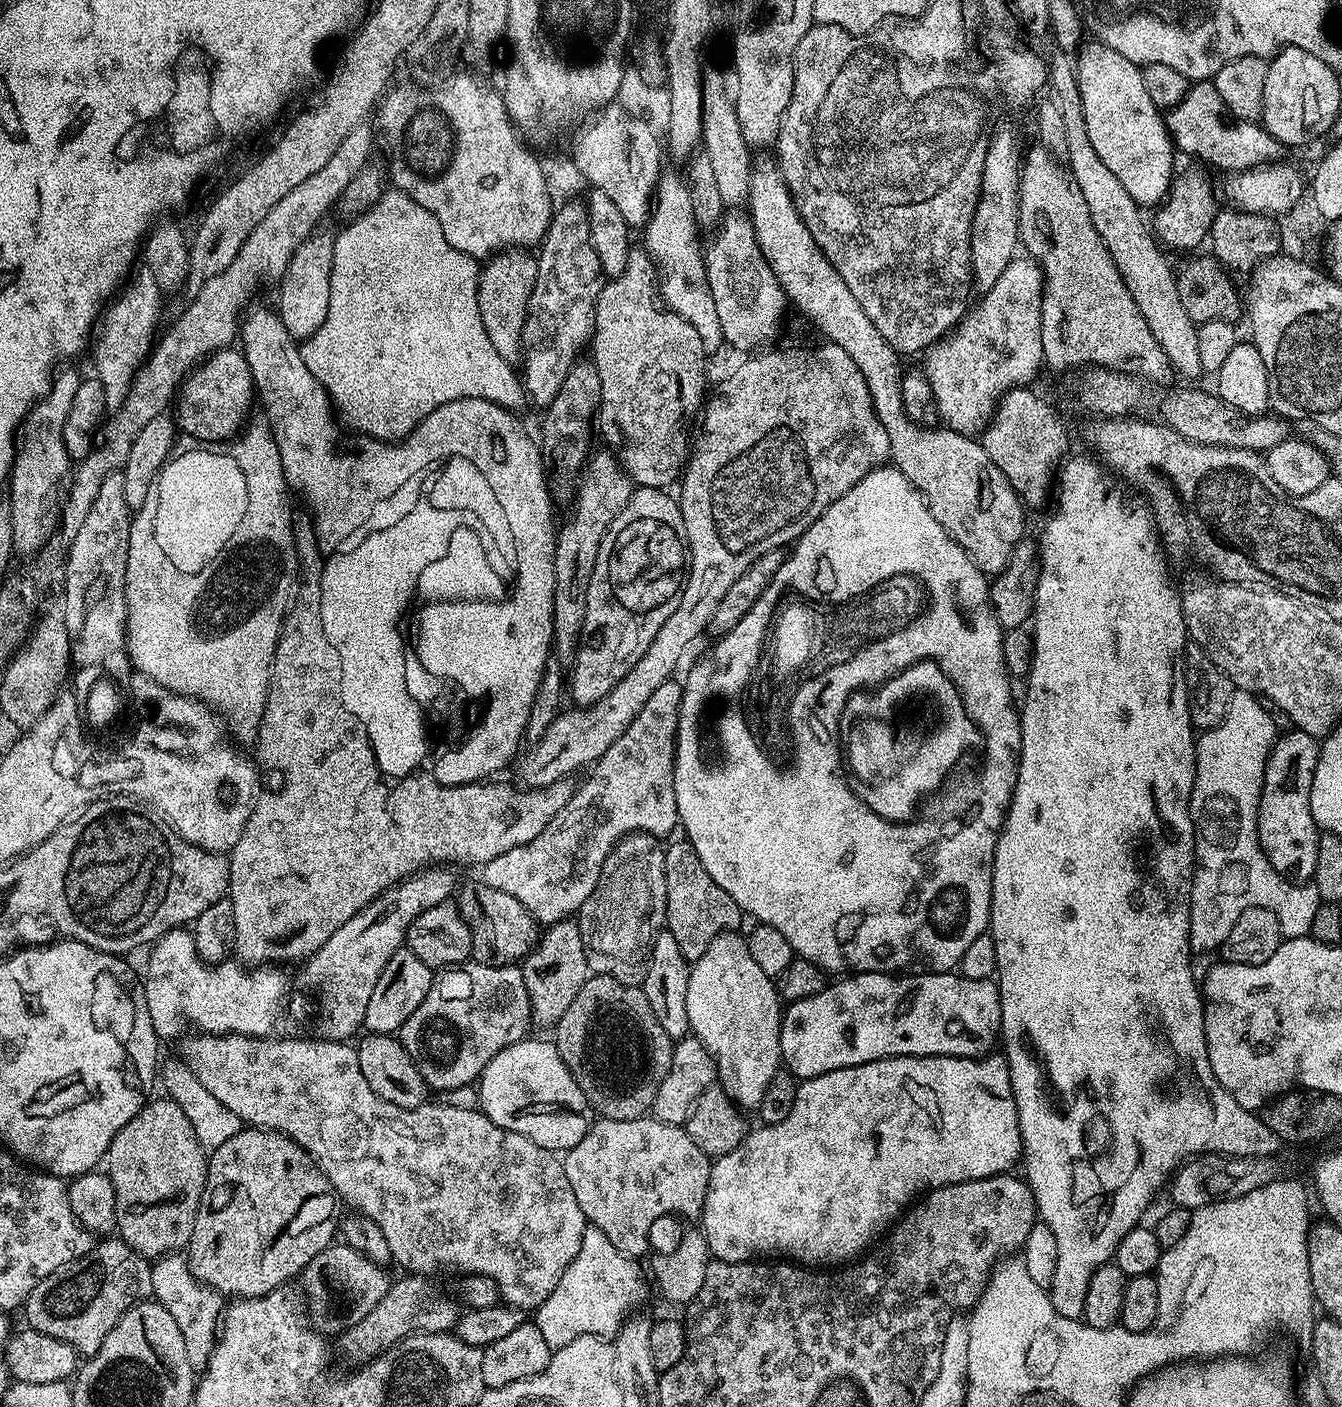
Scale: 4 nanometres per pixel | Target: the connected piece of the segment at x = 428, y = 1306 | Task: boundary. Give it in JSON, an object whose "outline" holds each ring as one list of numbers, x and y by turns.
{"outline":[[404,1274,401,1277,397,1284,396,1281,389,1283,386,1298,382,1298,382,1302,378,1302,378,1306,374,1306,374,1310,370,1310,370,1314,366,1314,366,1318,362,1318,362,1322,358,1322,347,1328,345,1332,339,1333,338,1340,340,1340,341,1346,344,1347,345,1354,353,1360,353,1365,367,1364,368,1361,380,1355,390,1346,397,1344,399,1340,405,1340,406,1337,414,1336,418,1332,425,1332,426,1334,451,1333,457,1322,460,1321,461,1305,451,1295,448,1297,446,1293,439,1292,428,1281,431,1279,420,1274]]}

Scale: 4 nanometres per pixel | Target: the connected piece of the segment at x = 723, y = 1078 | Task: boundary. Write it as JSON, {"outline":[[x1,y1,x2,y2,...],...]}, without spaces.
{"outline":[[725,932,723,936,710,942,710,950,702,954,691,965,686,986,686,1018,691,1035,697,1036,704,1043,706,1050,716,1063,716,1079,732,1101,741,1109,759,1109,762,1094,766,1086,781,1071,780,1059,780,1018,782,1001,773,977,767,976,754,962,752,949,748,947,745,937,736,932]]}

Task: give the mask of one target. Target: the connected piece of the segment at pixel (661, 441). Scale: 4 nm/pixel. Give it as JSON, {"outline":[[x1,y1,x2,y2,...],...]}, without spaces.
{"outline":[[633,247,628,253,628,261,626,268,622,270,622,274,611,277,601,287,598,294,598,302,596,303,596,313,594,314,595,326,592,328,592,338,590,341,590,359,596,365,598,370,598,378,602,381,602,398,600,399,600,407,598,409,599,423,604,423,604,436,608,440,612,440,616,435,620,435,620,452,618,451,618,459,625,472,632,480,633,485,642,488,662,488,667,489,668,484,675,485,678,477,681,475,682,469,685,467,686,459,690,454,690,436,688,440,688,419,692,415,701,411,702,405,706,400,706,391,704,392,704,359,706,353,702,346,702,338,698,338,698,330,694,330,694,326,690,326,690,322,686,322,686,318,677,315,676,312,669,312,664,307,658,295,658,273,656,265,653,264,651,256,643,247]]}

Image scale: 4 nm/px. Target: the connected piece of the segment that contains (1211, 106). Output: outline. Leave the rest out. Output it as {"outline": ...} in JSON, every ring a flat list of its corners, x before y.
{"outline":[[1212,80,1195,81,1182,100,1167,109,1166,123,1177,153,1185,152,1196,159,1193,161,1226,168,1226,172,1230,174,1245,172,1263,164,1275,164,1283,157,1280,155,1286,152,1285,145,1278,143,1264,128,1263,123,1234,119,1230,110,1226,110,1222,98,1218,98,1216,85]]}

